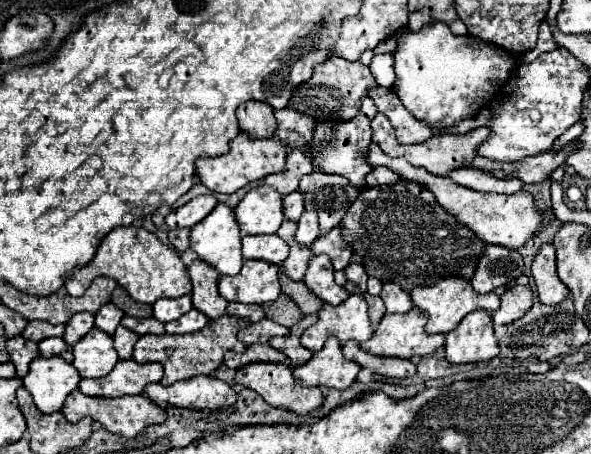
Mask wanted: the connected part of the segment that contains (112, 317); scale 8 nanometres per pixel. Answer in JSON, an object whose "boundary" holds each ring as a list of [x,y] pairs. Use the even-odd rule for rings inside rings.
{"boundary":[[[105,304],[97,314],[95,314],[95,326],[107,334],[113,336],[115,328],[119,326],[121,318],[123,318],[123,310],[119,310],[115,304]]]}

